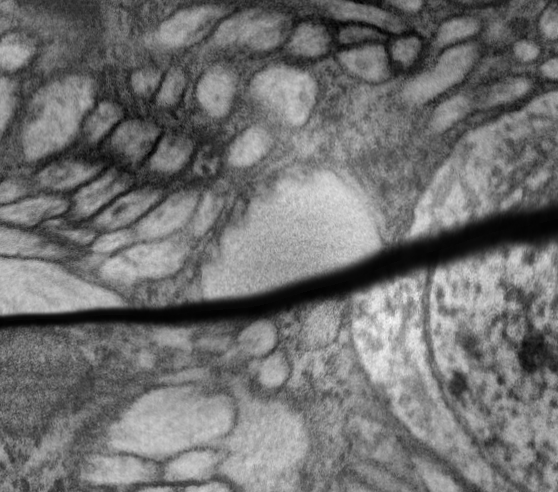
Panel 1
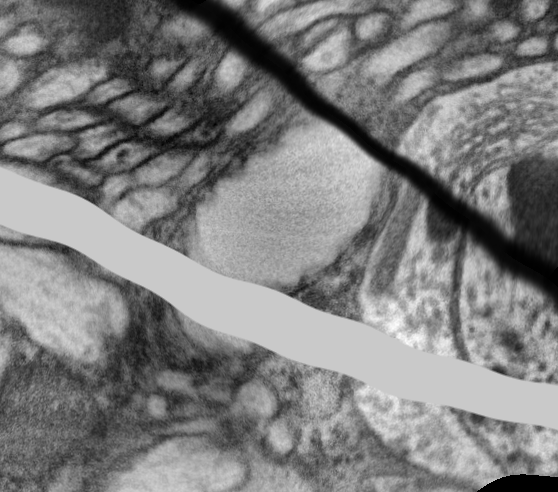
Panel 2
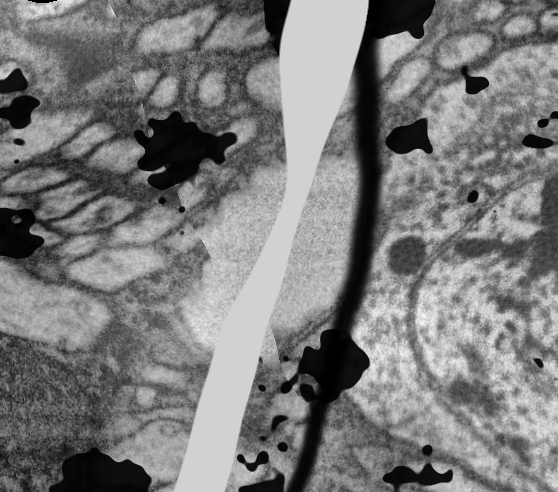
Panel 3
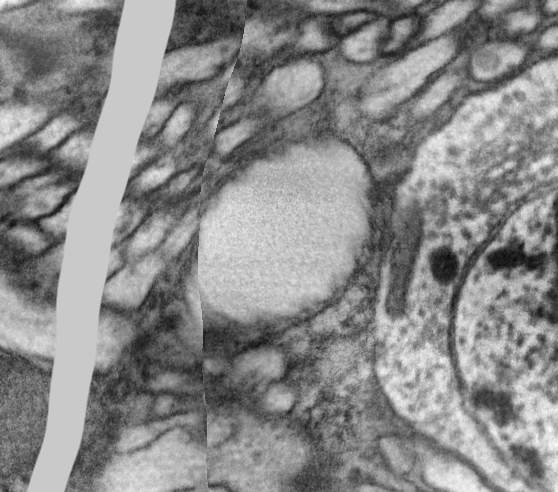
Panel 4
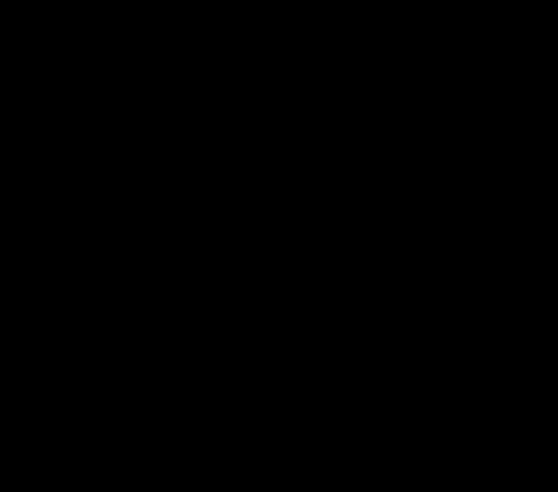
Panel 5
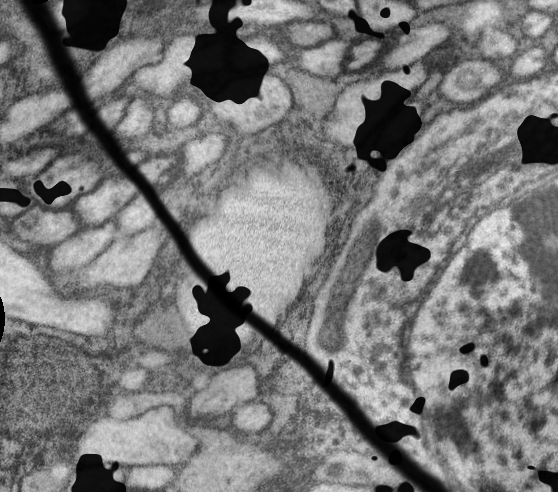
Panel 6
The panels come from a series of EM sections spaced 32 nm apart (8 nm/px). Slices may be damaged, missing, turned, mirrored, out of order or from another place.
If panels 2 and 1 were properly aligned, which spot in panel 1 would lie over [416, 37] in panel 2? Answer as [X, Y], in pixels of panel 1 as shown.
[444, 63]

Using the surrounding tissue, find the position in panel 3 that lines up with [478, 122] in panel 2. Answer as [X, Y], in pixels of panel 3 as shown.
[493, 121]

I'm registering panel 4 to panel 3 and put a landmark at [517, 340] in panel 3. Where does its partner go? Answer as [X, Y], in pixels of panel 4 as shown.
[545, 353]

